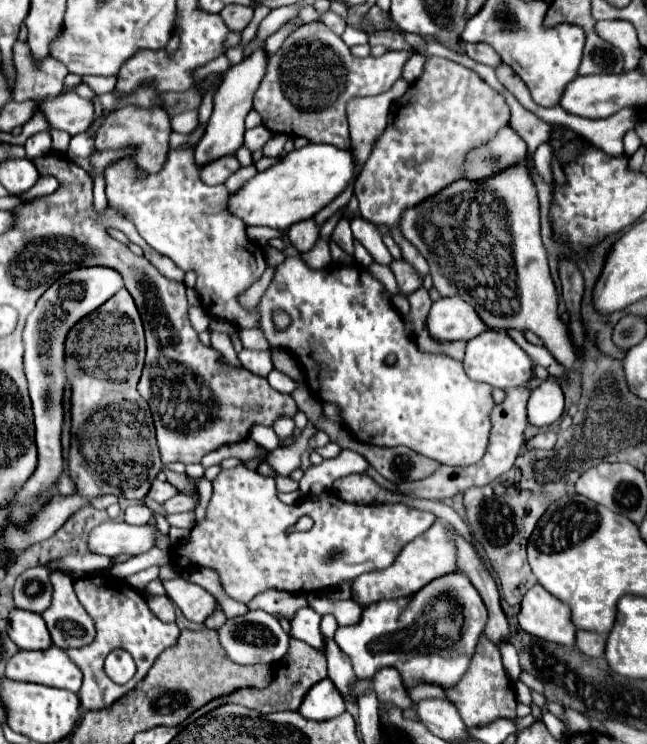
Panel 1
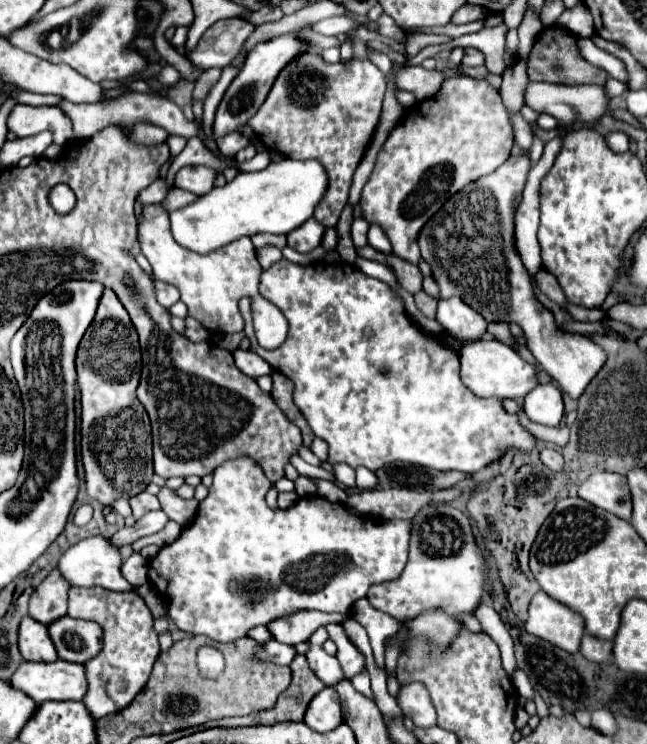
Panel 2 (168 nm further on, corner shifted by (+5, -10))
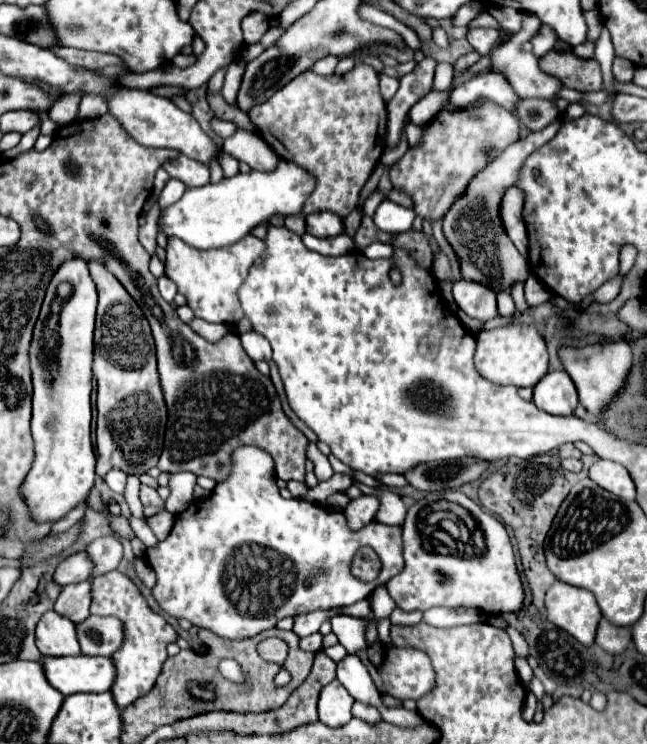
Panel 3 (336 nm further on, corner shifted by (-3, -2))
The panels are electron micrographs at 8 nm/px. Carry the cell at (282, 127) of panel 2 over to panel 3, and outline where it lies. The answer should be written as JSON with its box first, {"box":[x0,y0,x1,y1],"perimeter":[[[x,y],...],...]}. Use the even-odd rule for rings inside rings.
{"box":[247,64,387,218],"perimeter":[[[361,64],[355,66],[349,74],[343,76],[333,74],[327,78],[315,76],[313,72],[299,74],[267,102],[253,106],[247,112],[247,116],[255,124],[257,134],[279,154],[279,158],[295,162],[315,178],[315,190],[305,200],[303,214],[331,210],[345,218],[359,206],[361,190],[367,178],[373,174],[373,168],[385,150],[385,128],[387,128],[387,112],[379,92],[379,76],[371,66]]]}

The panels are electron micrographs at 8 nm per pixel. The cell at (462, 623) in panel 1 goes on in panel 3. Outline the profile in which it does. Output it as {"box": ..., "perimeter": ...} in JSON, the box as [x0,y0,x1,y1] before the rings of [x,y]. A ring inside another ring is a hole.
{"box":[331,614,369,654],"perimeter":[[[339,614],[339,616],[331,618],[331,624],[333,624],[333,634],[339,638],[339,642],[347,648],[349,654],[367,646],[365,630],[369,626],[369,620]]]}

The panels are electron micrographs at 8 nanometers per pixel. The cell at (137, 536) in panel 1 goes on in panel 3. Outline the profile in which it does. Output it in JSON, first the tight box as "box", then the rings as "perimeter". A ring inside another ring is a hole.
{"box":[53,552,91,586],"perimeter":[[[77,552],[77,554],[65,558],[57,566],[53,580],[59,586],[67,586],[67,584],[73,584],[73,582],[89,580],[89,574],[91,574],[91,560],[87,558],[87,552]]]}

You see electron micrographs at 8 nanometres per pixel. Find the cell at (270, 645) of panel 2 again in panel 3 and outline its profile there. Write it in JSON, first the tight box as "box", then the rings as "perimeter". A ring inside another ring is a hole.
{"box":[301,634,323,652],"perimeter":[[[311,634],[307,638],[301,638],[301,646],[303,650],[309,650],[309,652],[319,652],[321,650],[321,644],[323,644],[323,634]]]}

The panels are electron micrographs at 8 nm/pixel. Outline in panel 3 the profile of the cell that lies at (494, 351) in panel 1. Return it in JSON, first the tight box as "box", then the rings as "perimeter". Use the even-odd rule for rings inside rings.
{"box":[475,324,547,386],"perimeter":[[[509,324],[493,330],[483,330],[477,334],[477,352],[475,368],[487,380],[495,384],[513,384],[513,386],[535,386],[547,374],[547,346],[537,328],[529,324]]]}

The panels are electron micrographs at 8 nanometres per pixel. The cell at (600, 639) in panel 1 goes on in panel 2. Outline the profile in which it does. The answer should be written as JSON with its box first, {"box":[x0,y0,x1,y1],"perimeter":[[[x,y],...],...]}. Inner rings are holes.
{"box":[579,634,613,664],"perimeter":[[[585,634],[583,640],[581,640],[579,652],[581,652],[589,662],[603,664],[603,662],[609,662],[609,660],[611,660],[611,646],[613,646],[613,642],[599,640],[599,638],[595,638],[595,636]]]}

